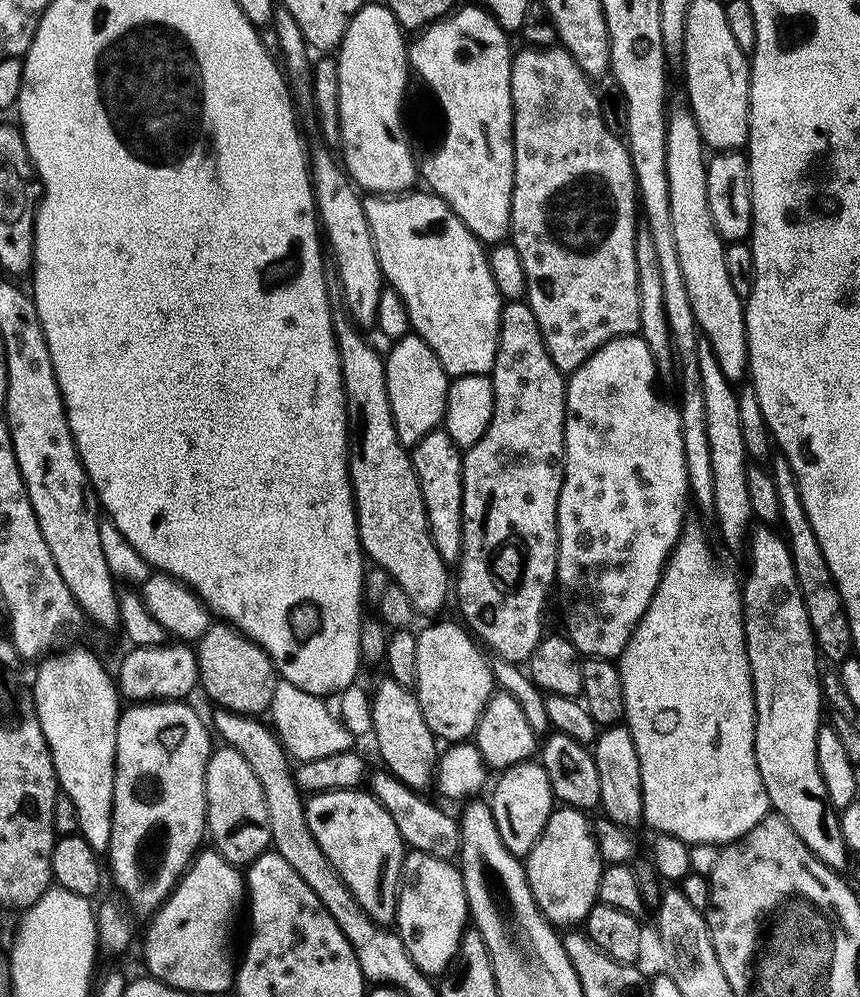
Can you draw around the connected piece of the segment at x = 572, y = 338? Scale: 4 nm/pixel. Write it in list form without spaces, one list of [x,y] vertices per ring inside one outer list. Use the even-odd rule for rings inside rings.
[[[524,46],[513,55],[510,70],[510,94],[512,95],[512,149],[514,150],[514,182],[512,183],[512,226],[510,243],[522,258],[522,270],[526,270],[526,302],[538,318],[546,350],[558,366],[558,370],[571,374],[586,362],[606,342],[619,336],[631,336],[640,331],[640,307],[638,306],[638,270],[634,258],[634,242],[638,223],[638,193],[636,175],[630,162],[627,143],[621,137],[606,130],[602,122],[600,96],[592,89],[593,81],[584,73],[582,66],[563,46],[534,48]]]

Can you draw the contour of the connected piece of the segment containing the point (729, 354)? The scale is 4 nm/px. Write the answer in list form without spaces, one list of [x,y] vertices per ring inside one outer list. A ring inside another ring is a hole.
[[[691,108],[671,109],[668,112],[668,129],[666,130],[666,178],[670,186],[670,218],[674,222],[674,246],[678,250],[678,266],[682,266],[682,282],[686,282],[686,294],[690,294],[690,310],[694,310],[696,327],[703,339],[710,342],[722,374],[733,382],[739,382],[748,376],[748,335],[744,321],[745,301],[734,294],[734,286],[726,275],[726,242],[714,226],[710,214],[710,202],[706,198],[706,145],[700,136],[698,122],[692,116]]]

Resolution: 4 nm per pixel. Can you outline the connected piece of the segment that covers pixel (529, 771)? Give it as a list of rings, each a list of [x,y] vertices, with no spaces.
[[[540,762],[515,764],[513,768],[503,769],[497,776],[500,777],[492,788],[490,803],[494,822],[498,822],[498,834],[502,834],[502,842],[506,842],[506,850],[510,850],[510,854],[527,857],[547,826],[554,807],[550,778]]]

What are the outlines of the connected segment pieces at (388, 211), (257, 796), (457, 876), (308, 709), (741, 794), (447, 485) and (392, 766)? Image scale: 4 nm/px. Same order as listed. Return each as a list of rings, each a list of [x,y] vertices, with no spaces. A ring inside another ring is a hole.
[[[428,190],[416,191],[392,194],[387,198],[372,194],[364,200],[366,218],[370,222],[378,262],[387,287],[398,293],[402,302],[406,302],[412,332],[424,339],[430,350],[434,350],[449,377],[491,373],[500,333],[502,301],[498,286],[494,286],[494,274],[490,274],[488,252],[442,197]]]
[[[227,746],[213,751],[206,770],[206,836],[211,847],[228,864],[247,866],[272,848],[270,816],[258,774],[238,754]]]
[[[409,851],[404,861],[400,901],[396,907],[394,924],[414,966],[418,966],[418,970],[422,970],[429,978],[437,978],[436,976],[440,975],[443,977],[445,975],[443,972],[451,966],[452,960],[454,964],[457,959],[460,942],[470,924],[466,886],[459,867],[451,859],[443,856],[434,856],[430,852]]]
[[[277,683],[270,709],[273,720],[271,723],[280,743],[293,761],[317,760],[330,754],[349,751],[353,747],[353,736],[348,733],[346,726],[340,723],[335,711],[324,704],[327,703],[321,697],[306,694],[298,690],[298,686]]]
[[[692,522],[685,523],[680,532],[680,541],[668,556],[664,564],[664,572],[660,575],[658,586],[654,590],[654,598],[650,598],[650,606],[646,606],[646,614],[638,622],[632,632],[630,642],[625,646],[623,654],[618,657],[618,667],[622,678],[622,694],[624,695],[624,720],[634,738],[634,746],[638,750],[638,762],[642,774],[642,802],[647,827],[665,832],[685,840],[689,846],[694,844],[725,845],[744,836],[763,816],[769,815],[768,795],[762,782],[762,774],[756,761],[756,695],[752,689],[752,671],[746,654],[746,638],[744,637],[744,601],[742,588],[728,572],[720,569],[712,548],[708,545],[708,536]]]
[[[439,427],[411,445],[410,455],[414,474],[418,474],[422,502],[426,502],[426,518],[430,522],[434,546],[438,546],[438,554],[442,554],[445,564],[455,565],[462,550],[462,449],[443,427]]]
[[[388,678],[385,684],[377,686],[376,692],[374,688],[371,698],[373,709],[376,709],[372,714],[372,732],[376,736],[376,748],[384,759],[383,767],[414,790],[431,789],[437,768],[438,740],[432,735],[430,726],[426,726],[426,718],[416,700],[415,691]]]

